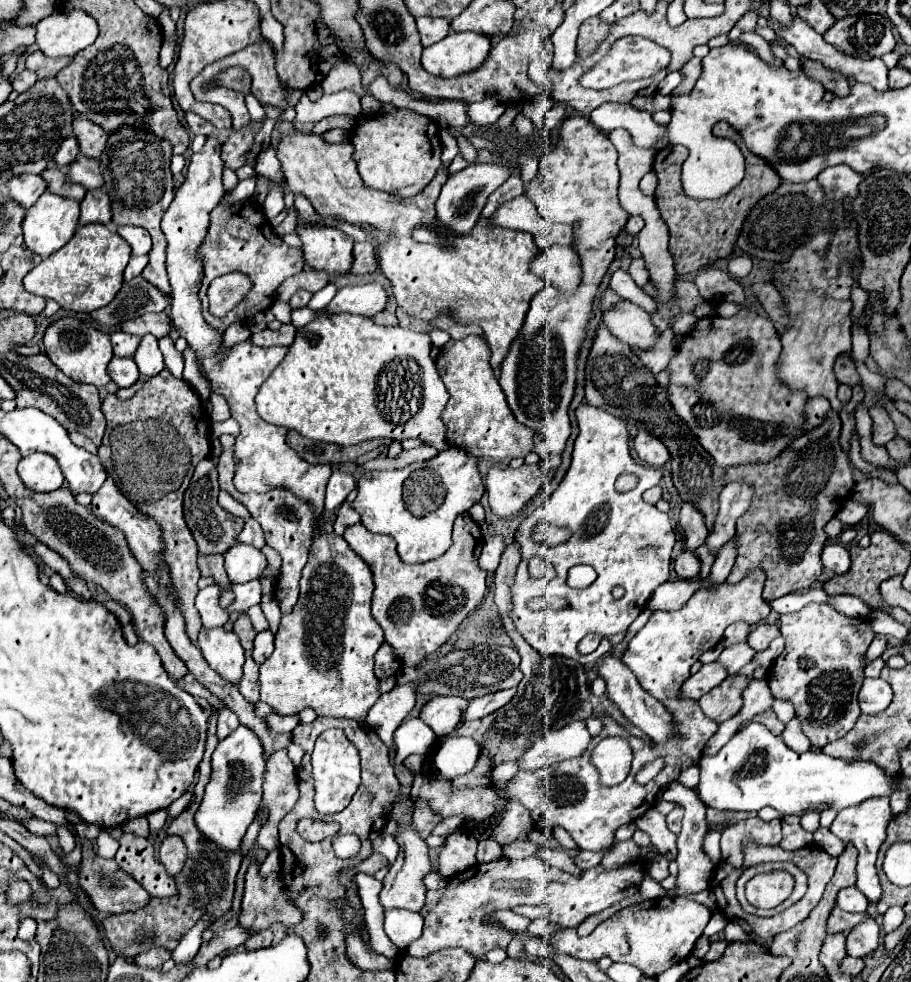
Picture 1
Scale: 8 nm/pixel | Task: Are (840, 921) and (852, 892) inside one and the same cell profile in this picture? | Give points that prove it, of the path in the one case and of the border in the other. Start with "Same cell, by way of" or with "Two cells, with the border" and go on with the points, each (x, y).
Two cells, with the border (836, 905), (838, 905), (844, 912), (849, 912), (853, 914), (867, 912)

